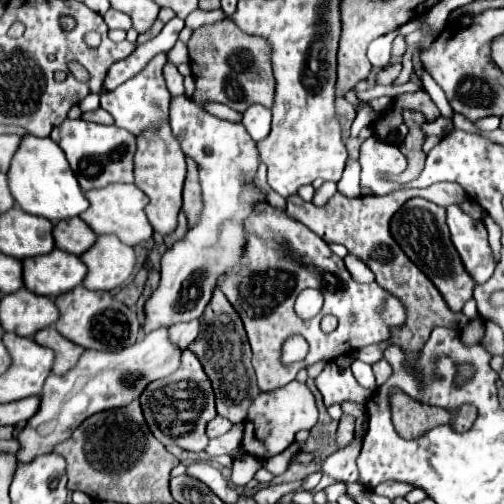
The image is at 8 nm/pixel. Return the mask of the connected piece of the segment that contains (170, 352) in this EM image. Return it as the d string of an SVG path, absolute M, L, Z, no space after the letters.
M159 327L147 333L145 337L137 339L131 347L125 347L123 351L115 353L85 351L83 359L79 359L77 367L73 367L67 375L47 377L47 383L43 387L43 407L39 407L41 411L19 433L21 451L17 459L27 463L27 459L33 459L35 455L51 453L51 447L71 437L75 427L79 427L87 417L103 409L127 407L129 403L141 397L141 393L151 381L175 373L181 365L181 353L183 349L171 343L167 327Z

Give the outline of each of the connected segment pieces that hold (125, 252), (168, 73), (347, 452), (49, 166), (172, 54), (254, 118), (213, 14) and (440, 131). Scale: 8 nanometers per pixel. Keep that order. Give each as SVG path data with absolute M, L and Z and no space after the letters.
M101 235L97 243L81 255L87 265L87 279L83 285L93 291L113 291L121 287L135 269L133 247L119 241L115 235Z
M165 65L163 69L165 81L167 81L167 89L171 91L171 95L185 95L185 87L183 87L183 75L173 67L173 65Z
M355 441L355 443L351 443L351 447L343 447L343 449L331 453L323 463L319 463L317 471L333 477L335 481L357 483L359 481L359 471L357 471L359 449L361 449L361 441Z
M33 135L23 137L23 143L19 145L19 151L15 153L15 159L11 161L7 177L9 177L9 189L17 205L25 213L47 217L51 223L77 217L89 207L89 201L85 193L81 191L63 151L49 137L45 139L33 137Z
M181 41L175 43L175 47L167 53L167 61L169 63L175 63L175 65L181 65L185 61L189 61L189 55L187 55L187 47L181 45Z
M249 107L243 113L243 125L247 133L253 137L253 141L263 141L271 131L271 111L265 107Z
M219 9L219 11L193 11L187 19L185 19L185 25L189 29L197 29L201 25L207 25L207 23L215 23L219 19L227 19L227 15Z
M439 117L437 121L425 123L421 129L426 135L435 135L442 138L445 133L449 133L449 131L453 129L453 123L451 123L451 119L443 119L443 117Z

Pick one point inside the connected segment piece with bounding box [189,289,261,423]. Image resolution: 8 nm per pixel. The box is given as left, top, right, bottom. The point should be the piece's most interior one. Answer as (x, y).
(222, 347)

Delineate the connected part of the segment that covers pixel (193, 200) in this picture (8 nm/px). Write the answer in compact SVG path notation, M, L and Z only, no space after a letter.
M187 159L187 177L185 177L185 187L183 187L183 211L189 219L189 227L191 223L195 223L195 219L199 217L199 177L197 177L197 163L193 159Z

